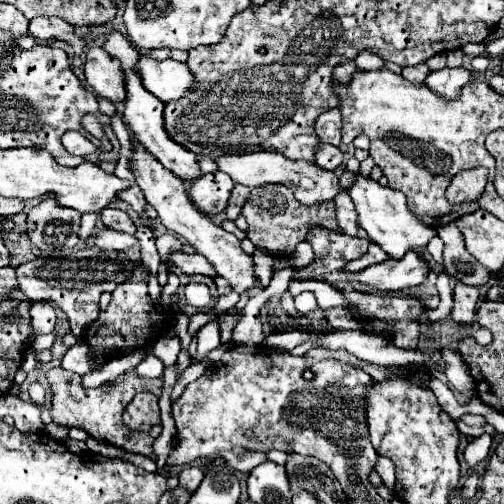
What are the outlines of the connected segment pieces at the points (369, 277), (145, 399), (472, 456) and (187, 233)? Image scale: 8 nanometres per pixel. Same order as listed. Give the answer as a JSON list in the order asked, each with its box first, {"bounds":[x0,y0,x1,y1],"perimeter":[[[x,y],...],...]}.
[{"bounds":[357,250,431,292],"perimeter":[[[409,250],[399,260],[387,258],[385,262],[361,270],[357,274],[357,280],[375,286],[381,292],[389,292],[389,290],[403,290],[409,286],[417,286],[429,276],[429,272],[431,272],[429,262],[421,254]]]},{"bounds":[123,394,161,432],"perimeter":[[[137,394],[123,412],[123,424],[137,432],[149,432],[151,426],[161,426],[155,394]]]},{"bounds":[463,434,491,466],"perimeter":[[[481,434],[479,438],[475,438],[473,442],[469,442],[469,446],[463,452],[463,458],[469,466],[477,466],[481,460],[487,458],[489,454],[489,446],[491,446],[491,436],[489,434]]]},{"bounds":[131,142,259,292],"perimeter":[[[133,142],[133,154],[131,154],[131,170],[137,178],[139,188],[143,190],[147,202],[159,212],[159,218],[163,222],[163,226],[167,226],[169,230],[177,232],[181,238],[187,240],[187,244],[191,244],[195,248],[195,252],[199,252],[201,256],[205,256],[213,268],[217,270],[219,276],[223,276],[229,286],[235,292],[245,292],[245,290],[253,290],[259,280],[255,276],[255,262],[251,254],[241,252],[239,240],[237,236],[229,234],[227,230],[223,230],[221,226],[213,224],[211,218],[207,218],[207,214],[203,214],[193,200],[189,198],[189,194],[185,192],[183,182],[165,166],[161,166],[161,162],[157,162],[145,148],[137,146],[137,142]]]}]

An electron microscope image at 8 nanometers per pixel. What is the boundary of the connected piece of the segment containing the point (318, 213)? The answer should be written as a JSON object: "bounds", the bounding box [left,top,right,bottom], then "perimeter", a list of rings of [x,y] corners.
{"bounds":[241,184,337,256],"perimeter":[[[267,184],[267,186],[253,188],[247,202],[243,204],[241,214],[245,216],[245,220],[249,224],[247,238],[255,246],[269,250],[273,256],[289,256],[293,252],[293,248],[305,240],[305,234],[311,224],[319,224],[329,230],[337,230],[333,200],[321,202],[315,206],[303,204],[303,212],[301,212],[301,204],[293,196],[293,190],[283,184]]]}

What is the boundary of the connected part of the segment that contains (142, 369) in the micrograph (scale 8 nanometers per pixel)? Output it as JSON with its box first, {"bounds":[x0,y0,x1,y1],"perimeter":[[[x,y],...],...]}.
{"bounds":[135,356,163,378],"perimeter":[[[145,356],[143,362],[135,368],[139,376],[151,376],[151,378],[159,378],[163,372],[163,362],[155,356]]]}

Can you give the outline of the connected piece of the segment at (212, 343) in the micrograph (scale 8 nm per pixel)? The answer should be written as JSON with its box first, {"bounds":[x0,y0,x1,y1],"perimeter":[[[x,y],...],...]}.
{"bounds":[193,320,221,360],"perimeter":[[[217,320],[207,322],[207,324],[199,330],[199,334],[197,334],[197,338],[199,338],[199,346],[197,346],[197,356],[193,356],[193,360],[203,360],[213,348],[221,346],[221,342],[219,342],[219,334],[221,334],[221,330],[219,330],[219,322],[217,322]]]}

